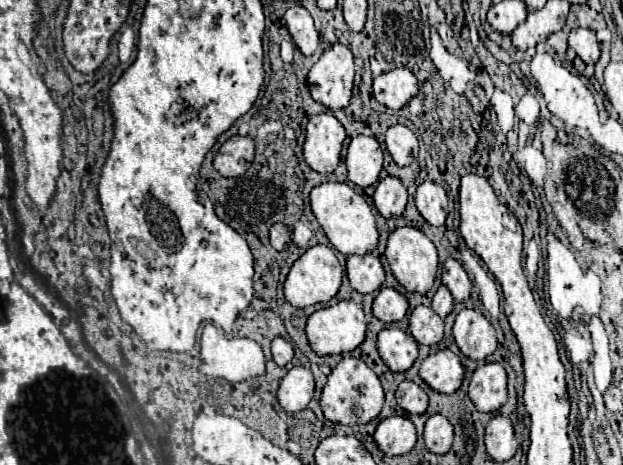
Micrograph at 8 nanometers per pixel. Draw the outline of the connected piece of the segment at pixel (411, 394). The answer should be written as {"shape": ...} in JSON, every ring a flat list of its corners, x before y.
{"shape":[[405,379,395,391,395,399,397,405,411,415,423,415,427,411,427,393,413,381]]}

